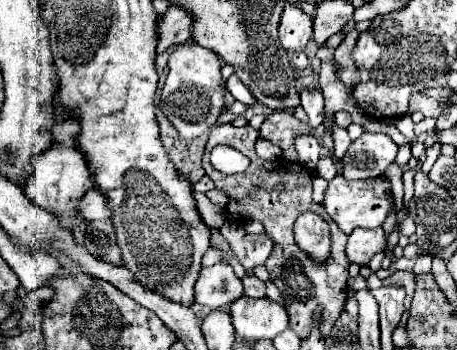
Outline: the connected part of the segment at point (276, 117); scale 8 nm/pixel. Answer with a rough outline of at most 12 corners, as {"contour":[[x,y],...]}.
{"contour":[[289,112],[269,114],[259,128],[265,138],[299,162],[295,138],[311,134]]}

